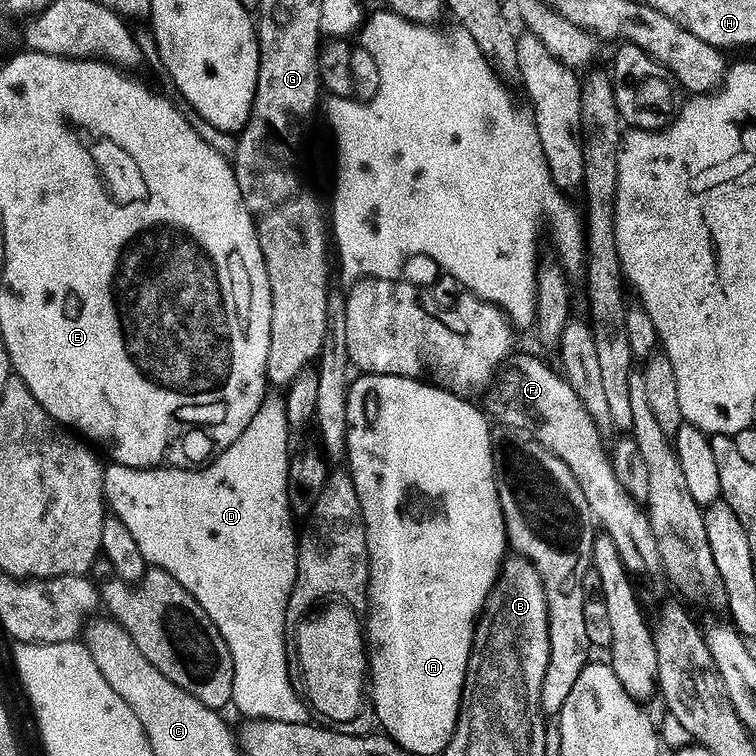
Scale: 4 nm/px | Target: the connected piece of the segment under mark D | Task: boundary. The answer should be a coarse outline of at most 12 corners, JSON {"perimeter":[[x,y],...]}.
{"perimeter":[[285,397],[203,466],[104,469],[145,565],[230,646],[249,720],[288,673]]}

